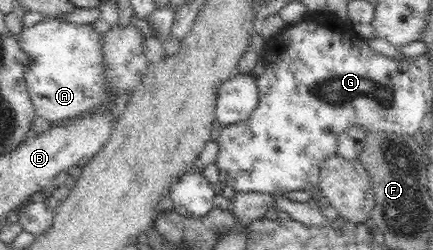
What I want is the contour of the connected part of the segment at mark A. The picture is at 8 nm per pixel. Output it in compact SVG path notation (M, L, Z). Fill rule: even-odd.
M50 17L21 30L18 44L29 55L24 80L37 116L49 122L73 119L77 115L87 115L110 99L103 74L105 60L101 58L101 36L90 25L73 25Z

